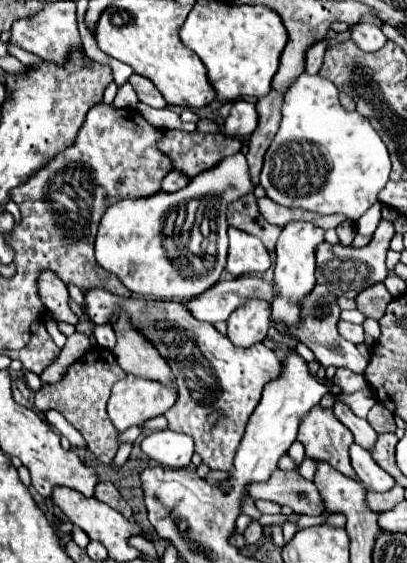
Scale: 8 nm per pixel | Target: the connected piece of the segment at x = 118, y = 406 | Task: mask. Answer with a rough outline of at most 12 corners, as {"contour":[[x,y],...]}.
{"contour":[[127,375],[107,403],[127,431],[175,405],[173,385]]}

